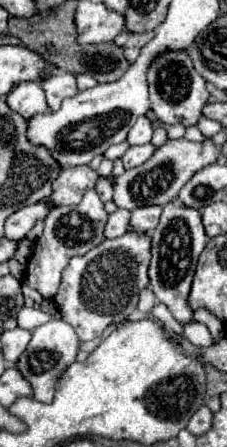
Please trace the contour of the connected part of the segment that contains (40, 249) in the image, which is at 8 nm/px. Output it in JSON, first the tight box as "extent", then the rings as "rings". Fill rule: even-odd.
{"extent":[26,190,106,298],"rings":[[[88,190],[78,206],[50,206],[46,216],[46,230],[34,244],[34,254],[26,268],[26,282],[44,298],[52,298],[60,286],[60,274],[72,256],[82,256],[104,240],[106,210],[96,190]]]}

